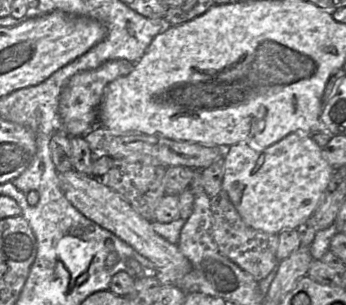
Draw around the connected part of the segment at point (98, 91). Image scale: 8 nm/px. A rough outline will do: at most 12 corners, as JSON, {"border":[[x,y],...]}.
{"border":[[117,59],[70,78],[59,98],[64,131],[98,124],[105,88],[136,63]]}

